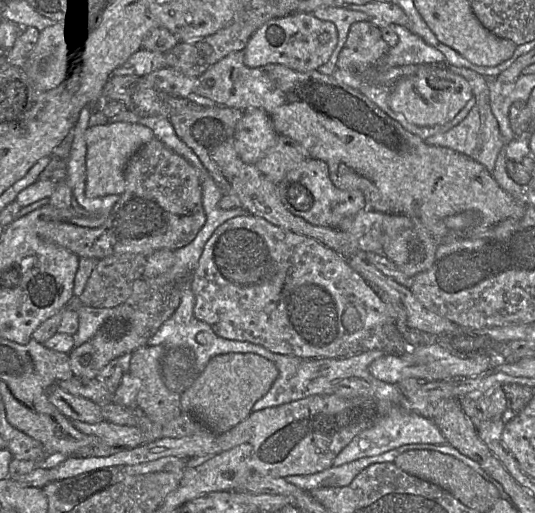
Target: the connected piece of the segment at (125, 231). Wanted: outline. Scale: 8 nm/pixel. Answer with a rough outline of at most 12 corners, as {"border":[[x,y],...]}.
{"border":[[154,137],[100,227],[41,220],[79,258],[175,251],[206,222],[202,181]]}

